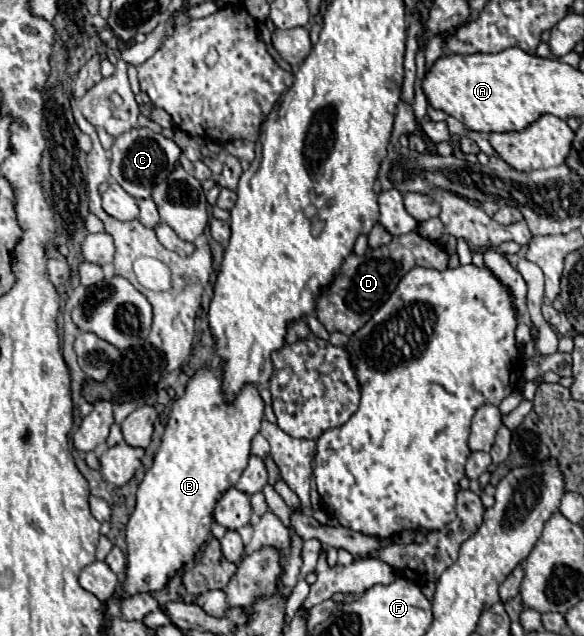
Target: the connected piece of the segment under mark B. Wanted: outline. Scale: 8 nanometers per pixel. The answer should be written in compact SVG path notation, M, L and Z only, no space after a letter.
M198 369L190 379L186 393L170 401L170 419L162 437L162 445L154 457L154 465L148 469L136 493L136 509L126 525L126 577L120 585L120 593L114 593L116 601L132 597L136 593L154 593L166 587L166 583L176 575L176 571L194 559L198 549L210 535L212 511L222 493L236 485L248 463L248 449L252 437L260 429L264 417L264 401L256 385L246 385L232 405L224 403L222 395L222 369Z

